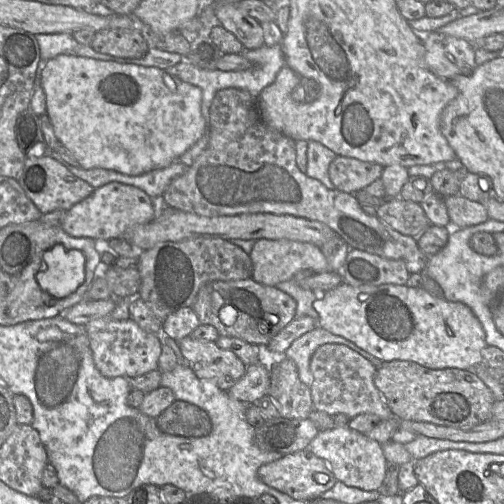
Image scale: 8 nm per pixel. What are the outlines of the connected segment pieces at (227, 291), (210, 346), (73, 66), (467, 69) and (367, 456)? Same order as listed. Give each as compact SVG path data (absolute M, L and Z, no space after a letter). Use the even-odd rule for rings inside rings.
M250 277L243 280L213 281L202 286L191 308L201 324L214 326L220 336L267 346L295 318L296 306L296 301L286 292L275 286L260 284ZM226 305L232 305L237 310L237 320L232 325L223 323L219 316L220 309Z
M190 336L178 341L185 363L202 380L214 382L221 390L228 391L245 374L246 365L230 350L225 350L213 341L197 340Z
M60 54L47 61L40 78L41 87L46 95L46 112L49 116L58 140L68 148L83 169L103 168L123 174L136 176L154 169L164 168L177 161L205 133L207 122L202 114L202 90L200 87L182 81L164 69L146 67L132 63L105 61L74 54Z
M439 32L421 36L426 49L425 63L436 76L451 80L458 75L471 75L477 67L473 43Z
M347 425L319 432L307 449L325 460L335 478L347 486L373 491L378 490L384 481L387 460L383 454L382 445Z

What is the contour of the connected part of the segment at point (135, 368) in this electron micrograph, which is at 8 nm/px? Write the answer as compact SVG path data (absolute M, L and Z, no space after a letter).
M110 316L93 320L84 327L95 367L104 377L124 377L132 380L158 369L158 359L162 350L162 334L145 332L131 318L115 320Z

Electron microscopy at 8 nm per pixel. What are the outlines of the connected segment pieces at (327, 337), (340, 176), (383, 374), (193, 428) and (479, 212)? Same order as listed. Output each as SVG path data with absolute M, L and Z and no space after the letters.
M317 326L315 329L293 341L285 352L286 357L293 360L296 364L300 380L308 387L311 387L313 383L313 376L310 371L311 357L318 347L328 343L343 344L356 351L367 360L370 361L371 359L370 353L361 349L353 342Z
M337 155L329 166L329 176L337 190L356 194L381 178L383 170L377 163Z
M393 360L376 370L374 384L397 418L456 429L469 429L491 419L495 402L491 390L471 369L429 369L415 362Z
M177 399L155 420L162 433L185 438L204 438L213 429L205 411L194 404Z
M460 194L445 198L451 227L467 228L489 220L485 203L469 200Z

